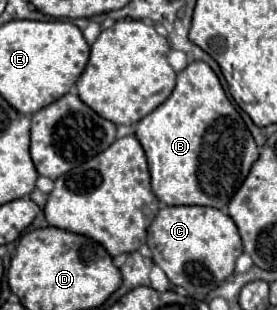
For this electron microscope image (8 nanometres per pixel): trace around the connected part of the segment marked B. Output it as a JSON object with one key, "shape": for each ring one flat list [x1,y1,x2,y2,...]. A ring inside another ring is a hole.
{"shape":[[203,61,189,63,181,73,177,73,177,85,169,99,137,123,135,135,143,145,149,161,153,193,163,205,207,205,215,209,225,209,245,181,251,165,259,157,259,149,245,121,227,99,215,71]]}

